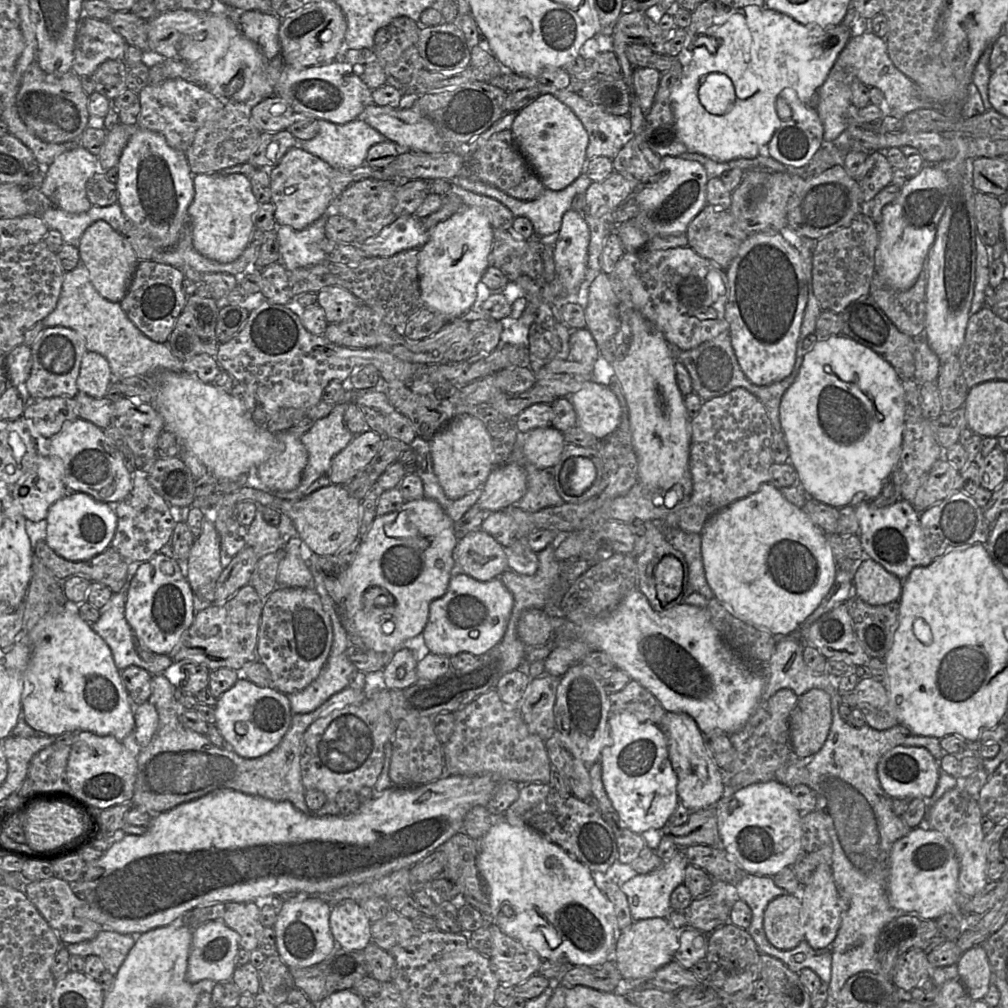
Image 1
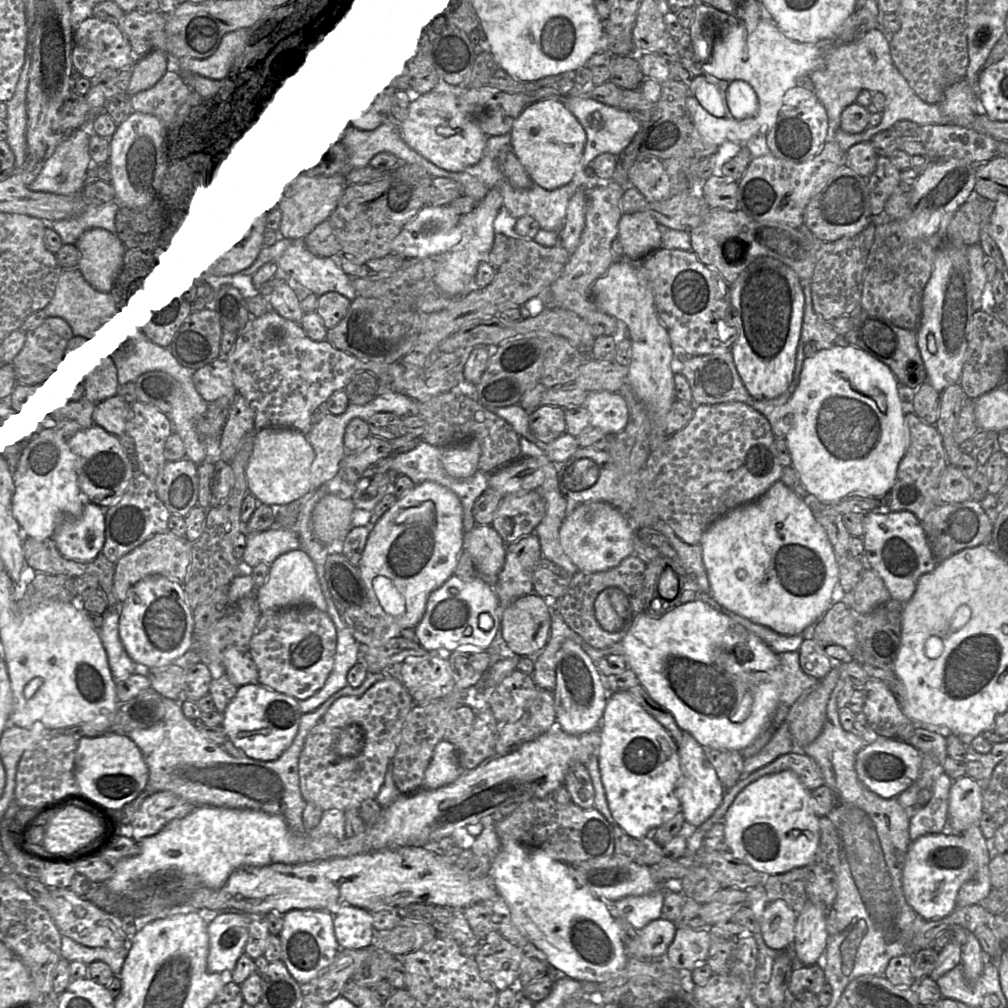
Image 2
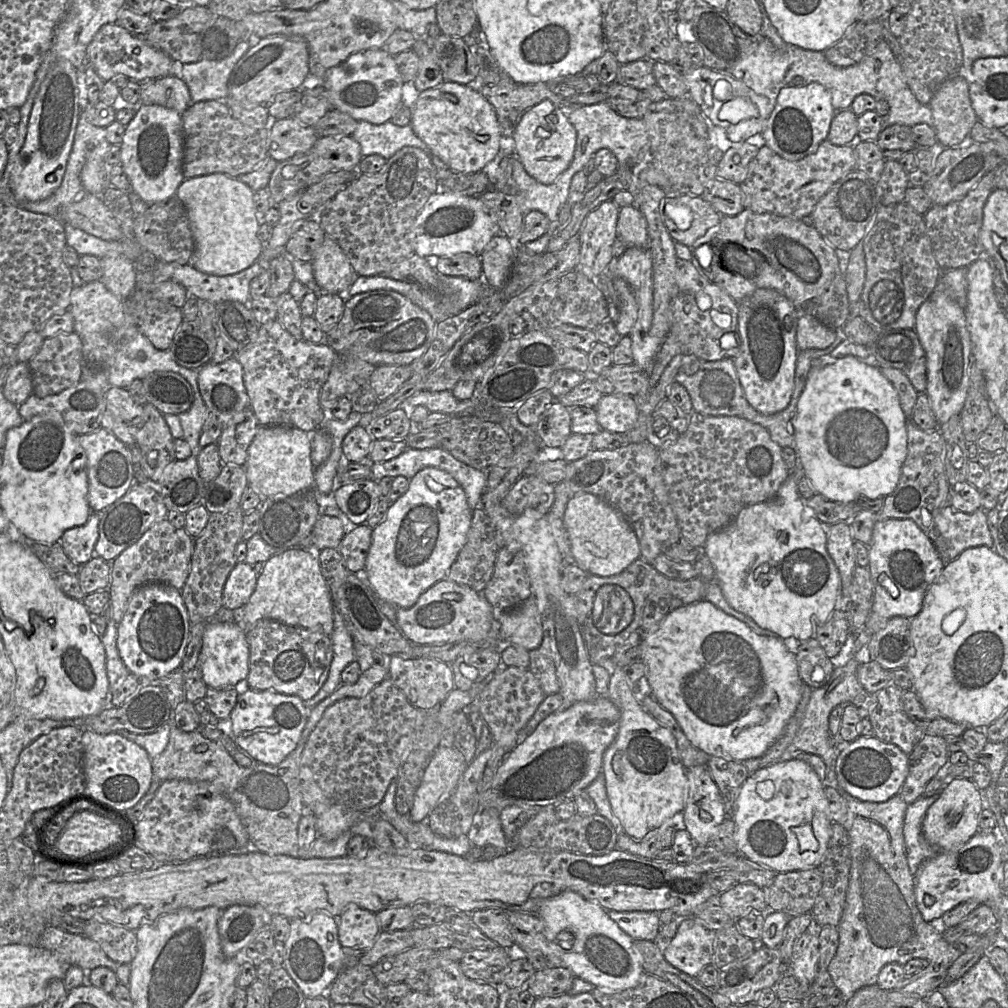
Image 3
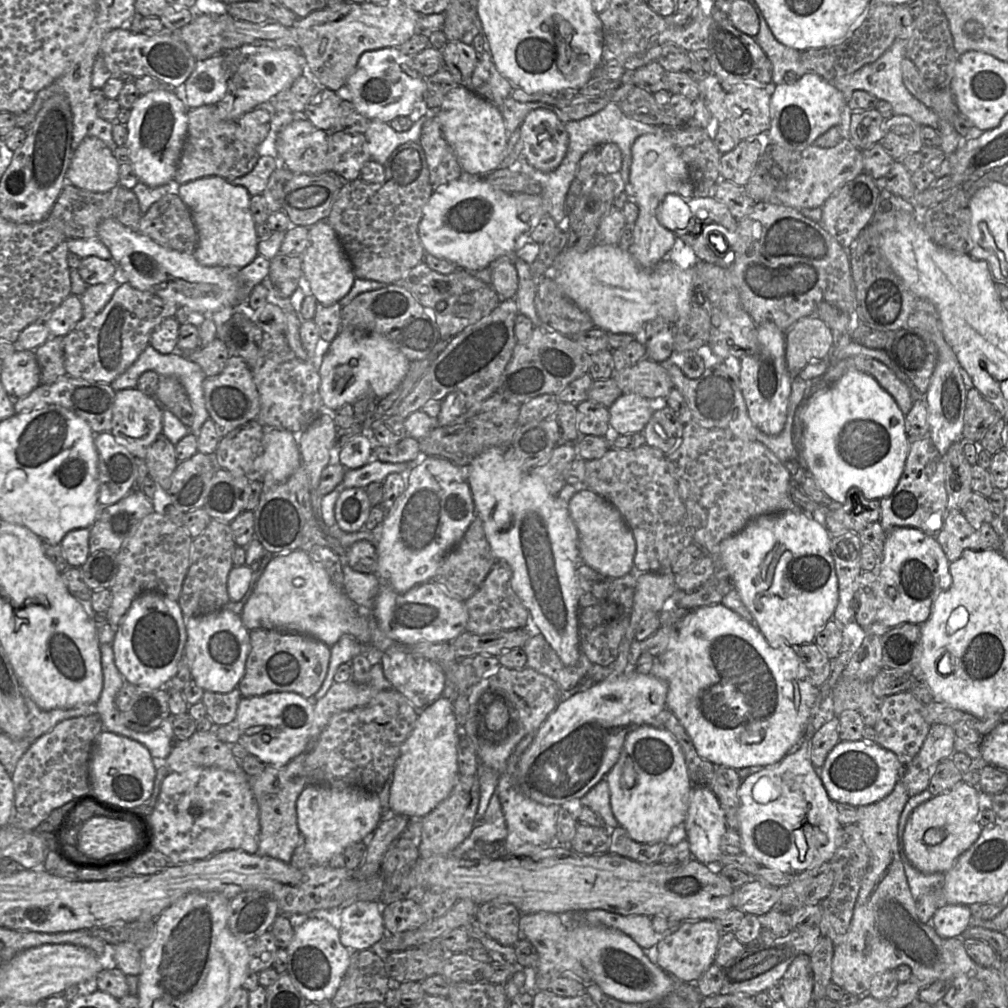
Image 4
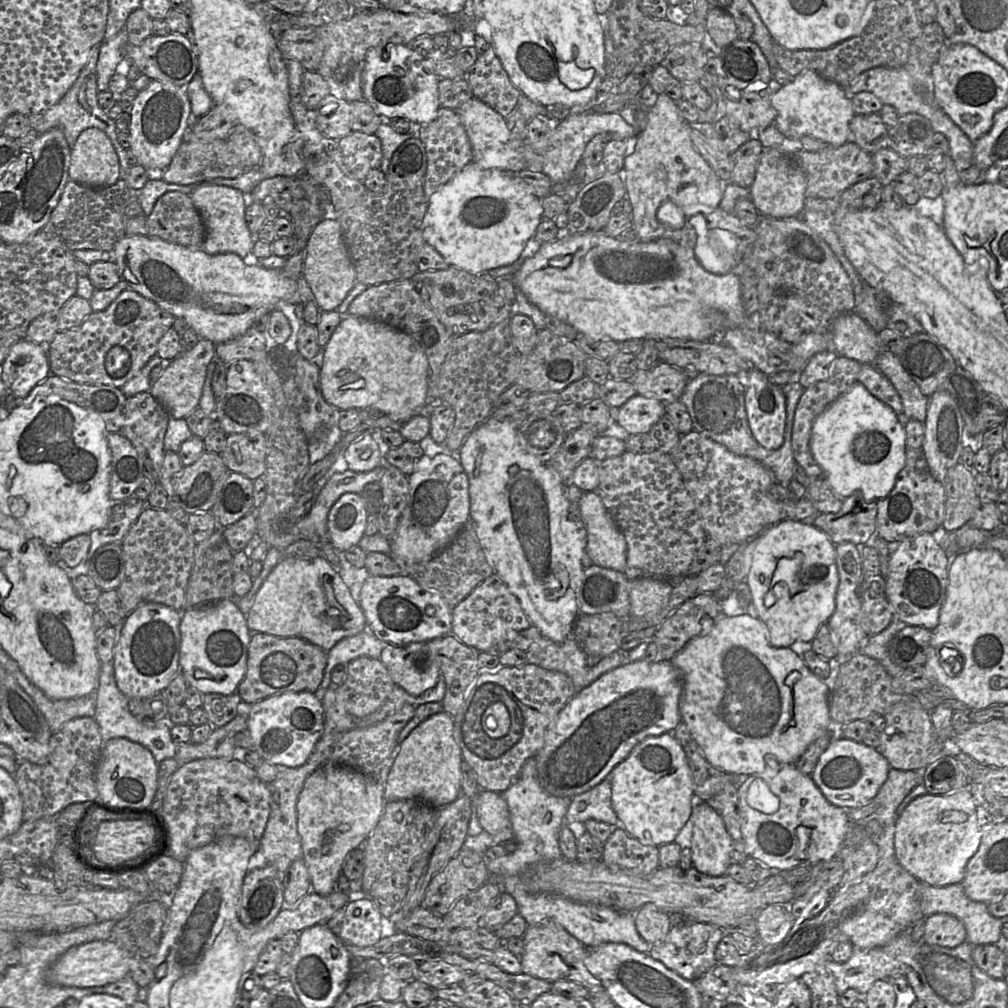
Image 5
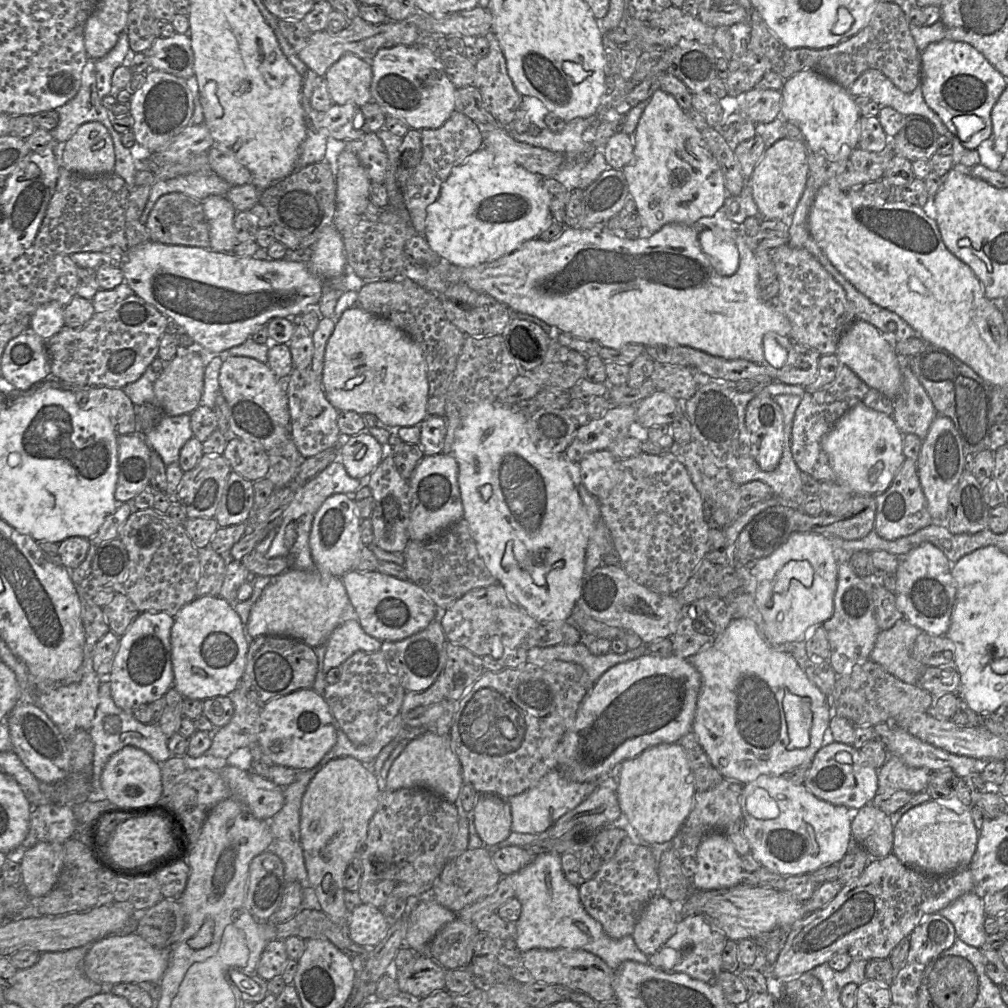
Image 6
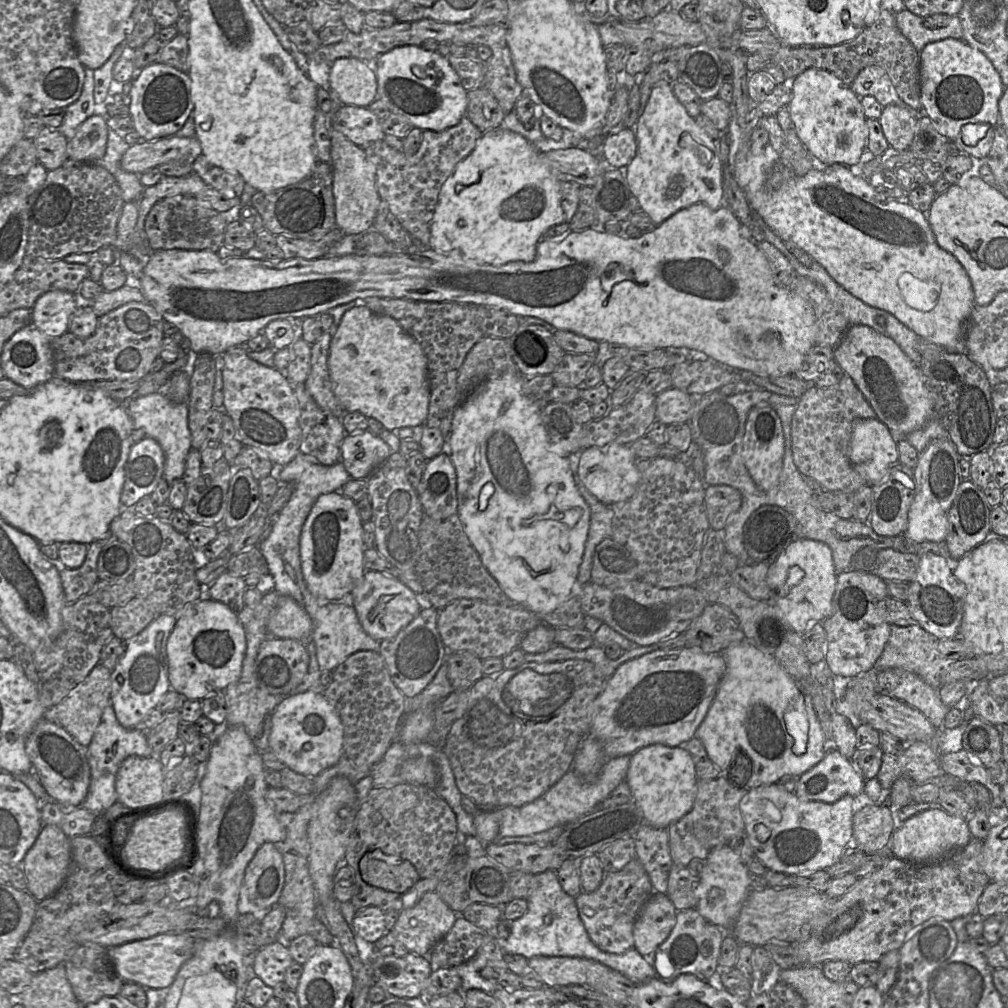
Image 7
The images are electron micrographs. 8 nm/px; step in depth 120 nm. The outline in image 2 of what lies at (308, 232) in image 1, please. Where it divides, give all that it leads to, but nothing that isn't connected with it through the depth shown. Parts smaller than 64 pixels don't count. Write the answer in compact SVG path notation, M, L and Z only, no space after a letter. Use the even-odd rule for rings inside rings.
M297 238L290 240L288 247L278 259L277 265L291 279L298 281L318 297L326 292L335 291L352 301L358 296L351 282L351 277L356 276L346 274L341 266L336 263L336 257L337 255L330 257L316 256L307 249L304 238Z

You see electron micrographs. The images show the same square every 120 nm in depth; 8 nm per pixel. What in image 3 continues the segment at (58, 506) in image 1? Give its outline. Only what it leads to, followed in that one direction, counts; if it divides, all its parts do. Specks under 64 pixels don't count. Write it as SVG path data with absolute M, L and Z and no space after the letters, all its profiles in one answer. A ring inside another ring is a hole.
M91 512L85 524L66 530L61 536L61 544L67 556L79 565L88 562L94 553L98 539L99 513Z

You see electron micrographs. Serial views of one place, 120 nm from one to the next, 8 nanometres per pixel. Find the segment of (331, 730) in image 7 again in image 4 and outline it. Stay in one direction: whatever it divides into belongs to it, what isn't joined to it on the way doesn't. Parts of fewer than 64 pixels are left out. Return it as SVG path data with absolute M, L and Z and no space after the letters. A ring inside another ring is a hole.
M270 692L260 696L241 697L235 718L240 732L238 743L265 765L281 767L306 747L313 721L313 701L293 692Z

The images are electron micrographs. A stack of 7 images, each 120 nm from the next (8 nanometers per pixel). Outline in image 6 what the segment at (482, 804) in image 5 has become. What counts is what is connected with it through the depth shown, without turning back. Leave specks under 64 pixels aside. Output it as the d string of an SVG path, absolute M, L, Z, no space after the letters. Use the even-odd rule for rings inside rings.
M480 794L474 807L474 825L484 846L498 844L511 831L511 809L508 801L493 794Z

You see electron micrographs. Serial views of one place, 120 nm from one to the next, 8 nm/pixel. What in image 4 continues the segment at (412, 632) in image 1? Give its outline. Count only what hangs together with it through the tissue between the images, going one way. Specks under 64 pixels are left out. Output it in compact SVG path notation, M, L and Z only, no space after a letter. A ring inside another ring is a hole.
M427 456L412 467L406 477L406 489L387 512L376 543L376 575L400 594L432 581L443 559L461 541L475 518L466 466Z

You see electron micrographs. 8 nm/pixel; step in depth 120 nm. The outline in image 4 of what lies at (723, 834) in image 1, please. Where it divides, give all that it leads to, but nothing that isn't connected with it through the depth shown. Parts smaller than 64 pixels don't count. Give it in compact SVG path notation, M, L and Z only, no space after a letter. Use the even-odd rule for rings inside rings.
M819 693L800 749L741 781L738 833L742 851L760 866L800 873L829 862L839 846L843 825L838 820L835 802L829 798L819 772L810 760L815 732L834 717L832 693L825 696Z

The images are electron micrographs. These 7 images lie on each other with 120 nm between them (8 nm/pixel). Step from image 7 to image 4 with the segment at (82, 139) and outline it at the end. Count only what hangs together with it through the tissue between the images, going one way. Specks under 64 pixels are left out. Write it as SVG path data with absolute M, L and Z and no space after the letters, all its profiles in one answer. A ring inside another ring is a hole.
M85 137L72 154L66 184L90 192L108 192L119 185L119 166L102 140Z

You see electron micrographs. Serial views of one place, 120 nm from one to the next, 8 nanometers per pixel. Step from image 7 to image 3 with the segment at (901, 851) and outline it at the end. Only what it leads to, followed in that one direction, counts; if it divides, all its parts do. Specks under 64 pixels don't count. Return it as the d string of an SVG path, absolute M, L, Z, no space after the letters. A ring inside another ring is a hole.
M954 778L928 808L922 823L923 835L930 845L940 851L959 849L979 832L981 812L982 798L974 782L969 779Z

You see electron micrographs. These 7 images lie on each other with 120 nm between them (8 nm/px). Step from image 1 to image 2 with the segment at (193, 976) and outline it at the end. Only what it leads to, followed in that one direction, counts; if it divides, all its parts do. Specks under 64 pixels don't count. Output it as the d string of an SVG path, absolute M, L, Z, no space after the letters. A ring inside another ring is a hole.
M236 911L220 912L207 925L209 954L207 968L228 975L244 953L249 933L245 915Z

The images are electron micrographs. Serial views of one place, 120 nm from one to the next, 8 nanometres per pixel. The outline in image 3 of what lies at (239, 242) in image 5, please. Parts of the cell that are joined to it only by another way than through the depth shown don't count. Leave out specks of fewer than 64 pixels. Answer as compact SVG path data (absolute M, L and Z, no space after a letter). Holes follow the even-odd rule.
M224 173L185 178L179 185L175 197L184 206L190 222L195 248L189 264L196 270L215 276L231 275L260 259L260 217L253 193L248 185Z

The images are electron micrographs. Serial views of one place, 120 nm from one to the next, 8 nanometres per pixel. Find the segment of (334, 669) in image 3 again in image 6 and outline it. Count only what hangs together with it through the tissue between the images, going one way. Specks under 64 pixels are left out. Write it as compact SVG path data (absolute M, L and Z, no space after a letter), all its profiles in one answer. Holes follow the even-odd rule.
M348 619L336 627L326 641L323 673L339 667L358 651L377 652L381 647L382 641L368 635L357 619Z

